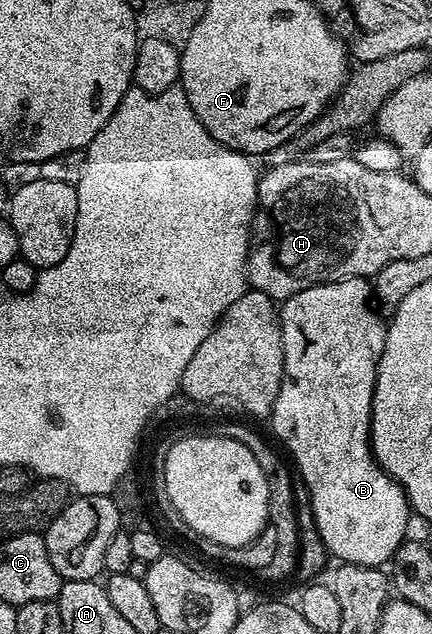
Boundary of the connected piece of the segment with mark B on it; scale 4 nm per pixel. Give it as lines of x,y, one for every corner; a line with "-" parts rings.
352,276
346,280
336,280
326,284
316,284
307,290
299,290
291,299
284,301
279,308
279,319
281,322
281,337
283,338
283,354
285,355
285,377
279,390
279,398
275,398
273,415
273,432
285,443
284,451
293,455
293,460
297,463
296,471
307,482
307,490
311,490
311,506
315,510
315,526
323,538
326,550
334,561
342,564
358,564
368,568
381,568
392,561
393,555
397,553
400,544
404,544
407,539
405,531
409,528
409,516
411,509
409,499
405,497
405,492
399,484
389,477
377,465
377,460
373,456
373,446
369,438
369,427
373,421
373,391
377,381
377,367
379,358
383,354
385,345
385,333
387,331
386,321
381,321
382,313
375,307
375,297
368,279
360,276

